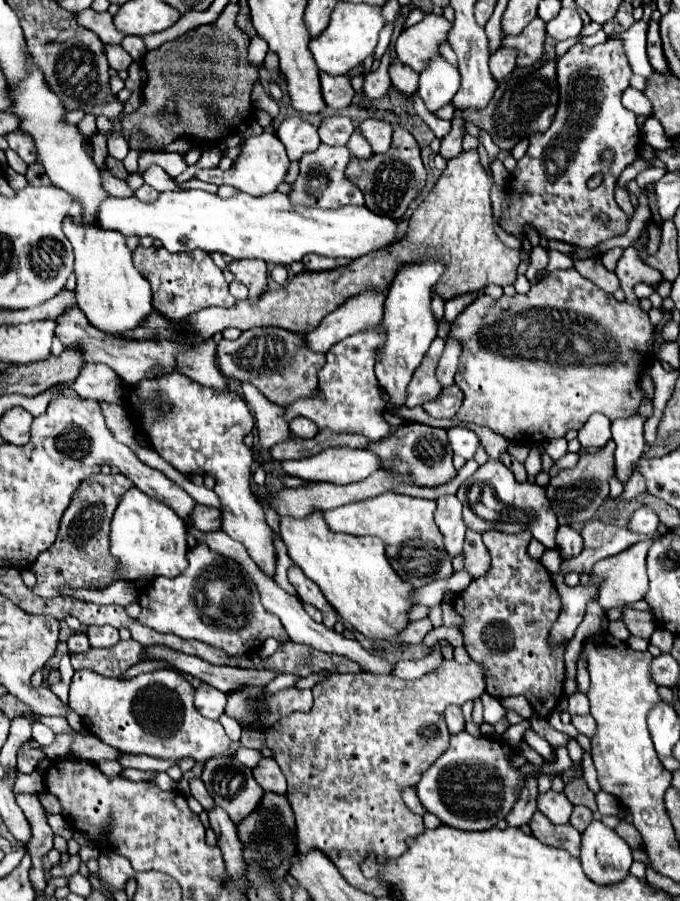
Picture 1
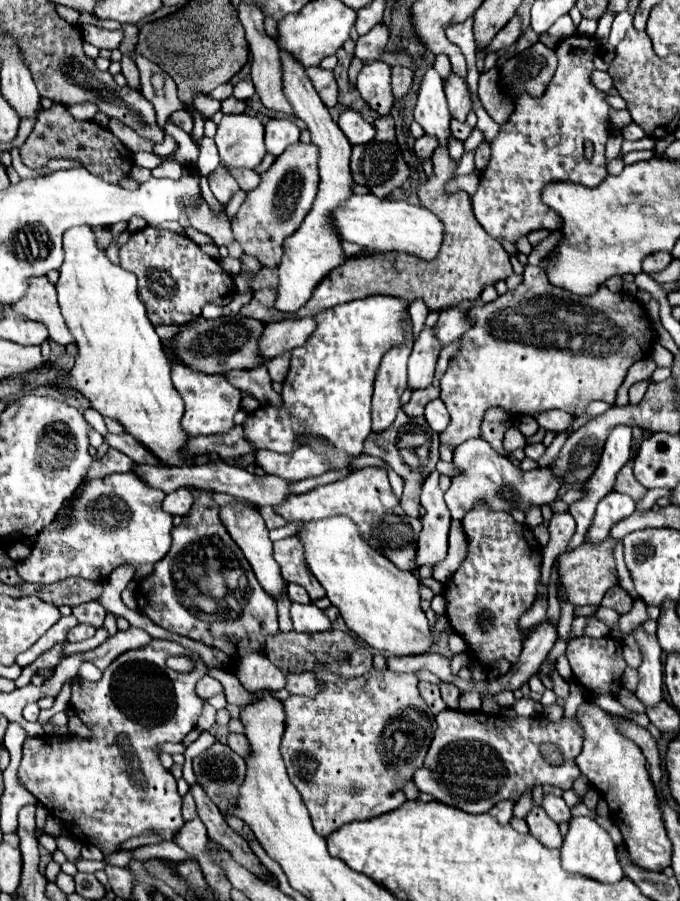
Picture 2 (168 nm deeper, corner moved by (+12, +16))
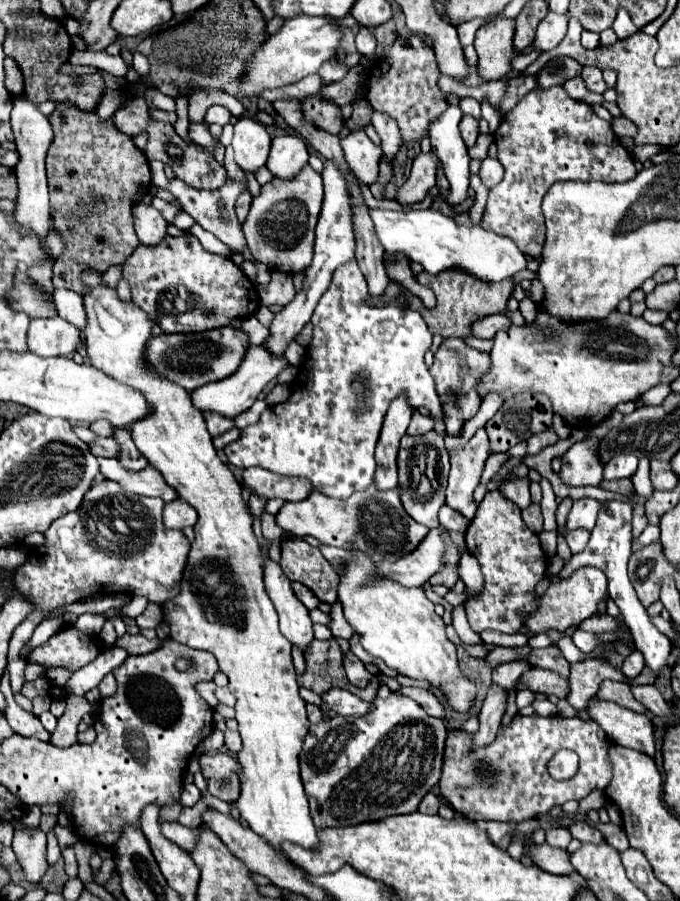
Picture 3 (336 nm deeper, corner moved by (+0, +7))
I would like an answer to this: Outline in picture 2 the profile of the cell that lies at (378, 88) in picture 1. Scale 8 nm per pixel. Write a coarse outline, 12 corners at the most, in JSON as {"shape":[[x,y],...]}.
{"shape":[[384,62],[362,68],[356,84],[370,110],[388,116],[394,106]]}

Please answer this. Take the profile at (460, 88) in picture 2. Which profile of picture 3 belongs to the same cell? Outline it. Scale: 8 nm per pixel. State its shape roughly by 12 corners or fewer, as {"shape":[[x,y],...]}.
{"shape":[[464,115],[460,133],[468,147],[476,143],[478,119]]}

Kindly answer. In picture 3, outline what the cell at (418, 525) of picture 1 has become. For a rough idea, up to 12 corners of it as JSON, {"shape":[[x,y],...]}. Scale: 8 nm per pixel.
{"shape":[[400,487],[348,499],[312,491],[276,521],[298,537],[392,563],[430,531]]}

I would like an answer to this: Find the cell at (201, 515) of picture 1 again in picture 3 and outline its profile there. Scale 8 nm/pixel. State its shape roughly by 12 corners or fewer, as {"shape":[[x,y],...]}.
{"shape":[[186,501],[164,507],[164,525],[184,529],[198,521],[196,509]]}

